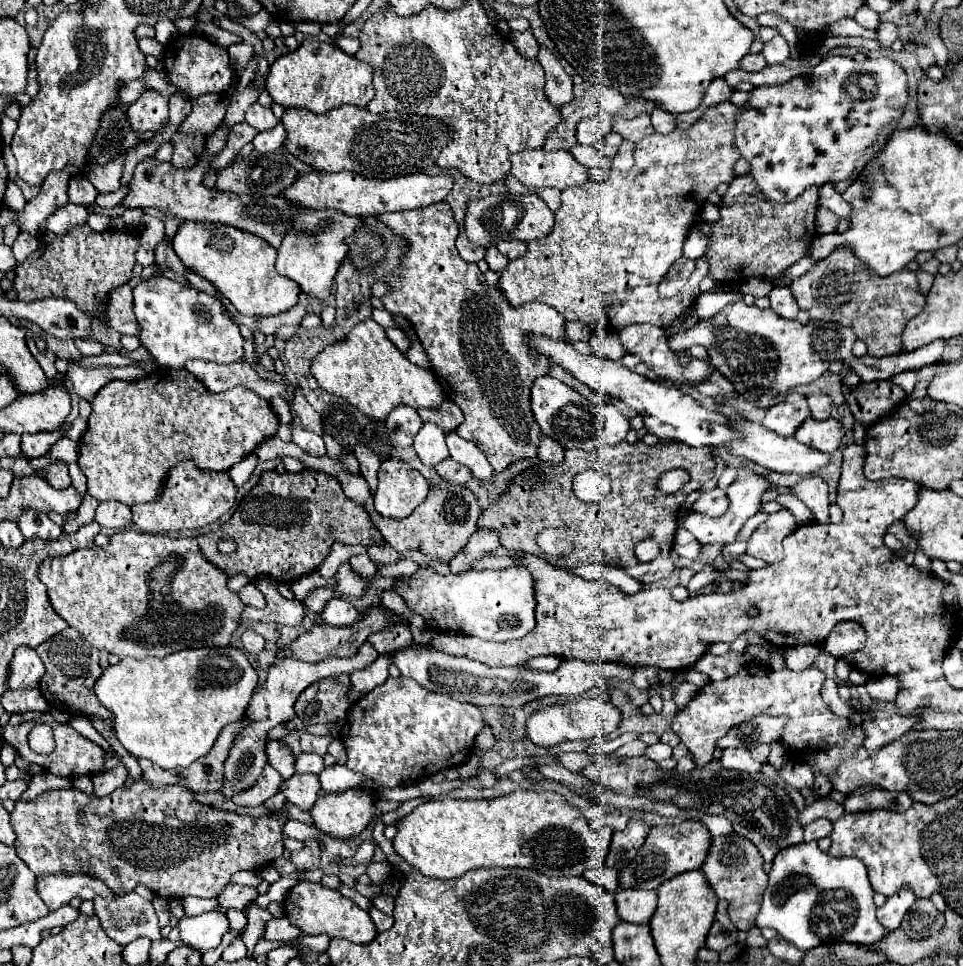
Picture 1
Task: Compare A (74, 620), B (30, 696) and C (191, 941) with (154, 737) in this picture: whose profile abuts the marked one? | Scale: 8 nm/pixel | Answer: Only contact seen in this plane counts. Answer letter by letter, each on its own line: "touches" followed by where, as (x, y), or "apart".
A: touches (174, 651)
B: apart
C: apart

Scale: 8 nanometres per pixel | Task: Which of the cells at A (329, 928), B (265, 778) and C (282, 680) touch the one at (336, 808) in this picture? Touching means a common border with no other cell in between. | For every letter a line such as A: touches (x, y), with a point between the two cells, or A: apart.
A: apart
B: apart
C: apart

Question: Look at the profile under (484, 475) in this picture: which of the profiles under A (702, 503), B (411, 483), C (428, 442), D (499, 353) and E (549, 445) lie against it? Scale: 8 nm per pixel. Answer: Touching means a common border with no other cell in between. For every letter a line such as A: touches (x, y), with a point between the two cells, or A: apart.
A: apart
B: apart
C: touches (447, 445)
D: touches (477, 447)
E: apart

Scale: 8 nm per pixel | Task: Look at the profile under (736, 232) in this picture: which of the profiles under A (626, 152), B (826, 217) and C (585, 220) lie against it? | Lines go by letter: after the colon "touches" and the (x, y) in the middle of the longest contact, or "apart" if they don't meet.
A: apart
B: touches (814, 220)
C: touches (707, 263)

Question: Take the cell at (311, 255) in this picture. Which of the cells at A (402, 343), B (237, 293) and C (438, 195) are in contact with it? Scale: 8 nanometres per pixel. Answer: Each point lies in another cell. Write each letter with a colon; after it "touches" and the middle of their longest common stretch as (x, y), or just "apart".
A: apart
B: touches (284, 275)
C: touches (335, 209)

